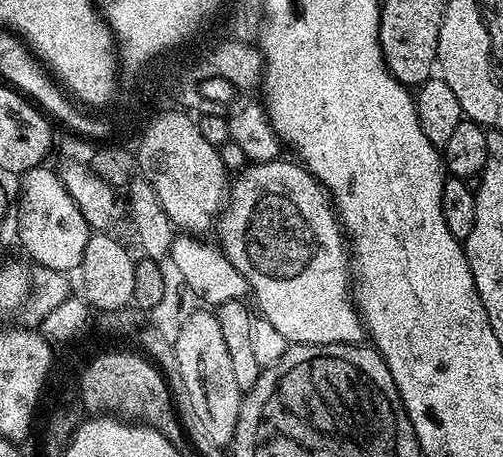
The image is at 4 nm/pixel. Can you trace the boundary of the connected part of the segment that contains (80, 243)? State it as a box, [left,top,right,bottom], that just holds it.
[17,165,91,275]

